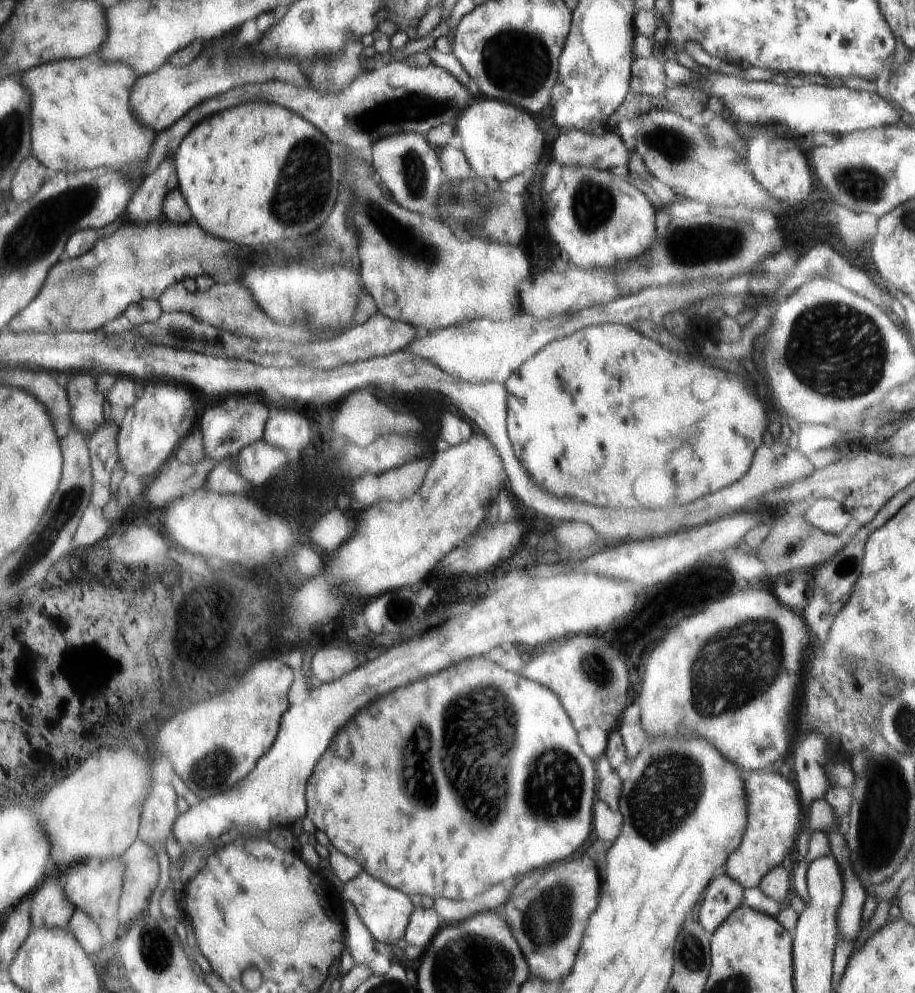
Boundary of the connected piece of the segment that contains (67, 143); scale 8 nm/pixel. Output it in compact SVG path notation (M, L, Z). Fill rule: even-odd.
M100 52L77 59L64 59L37 66L24 73L21 83L33 98L33 154L54 172L81 171L112 167L131 177L142 177L143 168L153 153L157 132L134 116L130 108L139 74L132 66L112 64Z

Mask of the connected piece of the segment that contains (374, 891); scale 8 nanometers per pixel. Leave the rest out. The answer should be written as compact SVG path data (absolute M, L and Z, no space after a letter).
M362 871L353 879L345 882L342 898L354 905L358 916L371 932L374 940L391 945L404 938L410 915L414 910L410 896L406 893L393 889L381 880L370 876L368 872Z

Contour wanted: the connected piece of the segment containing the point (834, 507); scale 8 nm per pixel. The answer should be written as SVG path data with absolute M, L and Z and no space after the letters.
M819 498L804 515L816 528L838 536L854 517L841 502L829 498Z

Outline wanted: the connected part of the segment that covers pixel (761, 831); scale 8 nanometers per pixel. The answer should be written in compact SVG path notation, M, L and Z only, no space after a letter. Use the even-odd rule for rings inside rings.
M769 768L762 771L751 771L744 780L745 786L745 803L750 806L750 826L746 826L746 842L742 846L734 849L734 854L730 853L724 873L733 878L737 883L746 888L756 888L759 886L761 878L773 868L780 866L786 854L793 850L794 834L800 826L800 808L798 808L798 794L796 788L786 781L779 772L770 772Z

